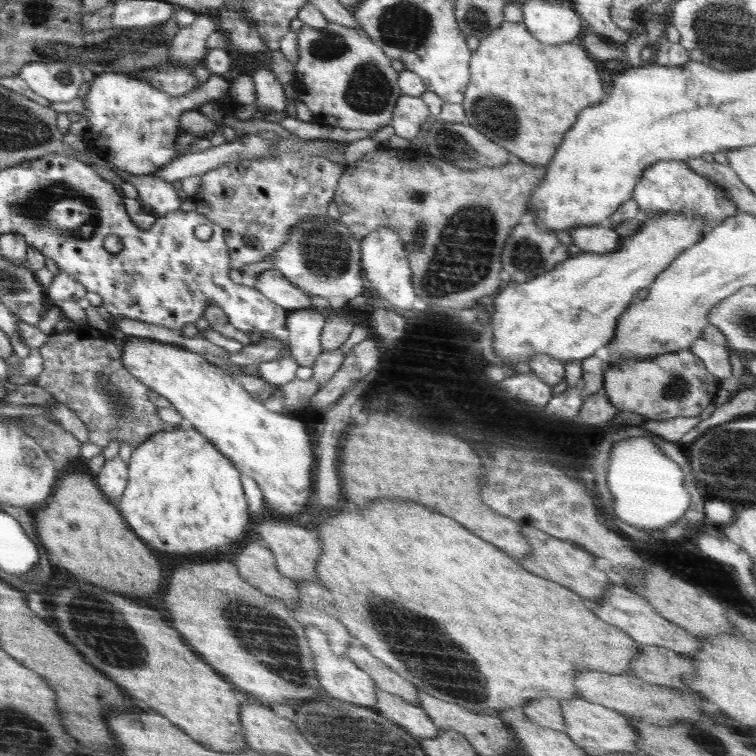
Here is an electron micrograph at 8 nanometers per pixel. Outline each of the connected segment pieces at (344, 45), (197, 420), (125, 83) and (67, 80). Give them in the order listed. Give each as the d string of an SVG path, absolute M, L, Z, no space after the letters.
M328 20L328 26L318 30L304 24L297 33L299 60L295 64L296 80L300 82L300 99L312 112L312 122L326 124L344 130L378 130L391 124L394 107L401 95L397 83L399 72L391 65L391 59L363 30L344 28Z
M132 336L122 346L122 365L128 373L142 381L147 388L164 396L177 412L183 417L185 423L196 428L204 438L228 458L239 474L246 474L252 478L264 494L263 502L267 514L279 518L290 518L300 514L306 509L306 502L314 491L313 468L315 465L314 445L308 436L307 424L300 420L290 418L286 413L273 412L266 409L258 400L240 386L240 383L231 377L225 368L216 367L200 354L162 343L150 338Z
M102 73L96 75L94 80L90 81L90 88L84 97L84 116L89 120L86 132L83 134L86 146L104 156L105 160L112 162L114 166L129 172L130 174L154 175L162 166L170 164L172 160L184 156L203 152L212 147L210 138L201 137L196 142L188 146L187 150L178 152L176 149L176 140L182 134L179 128L179 118L182 112L187 110L198 110L199 106L208 101L220 101L227 97L230 83L221 75L211 74L202 86L198 86L190 93L180 96L168 95L144 81L136 78L133 74L128 73Z
M59 62L28 63L18 74L38 95L50 102L66 102L78 96L80 86L87 80L76 65Z

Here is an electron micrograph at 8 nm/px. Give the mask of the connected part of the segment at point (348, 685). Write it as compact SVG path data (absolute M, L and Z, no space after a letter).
M304 626L304 633L308 637L308 647L316 660L316 674L322 684L322 688L328 692L328 696L338 700L375 709L377 684L368 673L360 670L352 659L346 656L338 656L331 651L328 637L316 626Z

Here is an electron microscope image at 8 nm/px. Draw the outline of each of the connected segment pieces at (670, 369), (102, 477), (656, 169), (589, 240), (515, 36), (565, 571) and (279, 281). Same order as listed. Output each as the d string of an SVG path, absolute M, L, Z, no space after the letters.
M689 349L646 360L608 365L603 380L602 391L612 406L620 411L644 416L648 421L698 417L704 408L714 402L721 384Z
M120 456L105 460L102 470L94 477L100 492L115 503L122 496L128 482L128 466Z
M683 160L658 161L644 169L642 178L634 188L633 198L641 210L641 218L652 218L662 214L704 214L704 235L716 228L725 218L740 212L733 201L723 197L712 180L692 171Z
M606 223L596 226L578 226L569 231L575 248L586 252L606 254L618 250L622 244L622 237Z
M504 21L486 38L482 38L478 49L471 54L469 69L470 82L462 104L465 122L494 144L504 146L513 159L534 166L546 166L552 160L580 110L604 99L605 84L598 75L594 59L582 47L570 43L553 46L539 42L522 22Z
M530 525L522 526L522 532L520 533L532 545L532 554L518 560L518 563L532 574L557 582L572 590L573 593L579 594L592 602L600 602L604 590L608 590L608 586L612 586L613 583L610 581L610 577L602 570L594 567L595 555L592 555L580 545L570 541L563 542Z
M276 270L261 272L256 276L256 283L253 287L288 312L306 308L308 302L312 302L312 304L318 302L320 308L325 306L321 299L315 300L312 294L298 290L292 282L284 278L284 274L280 274Z

